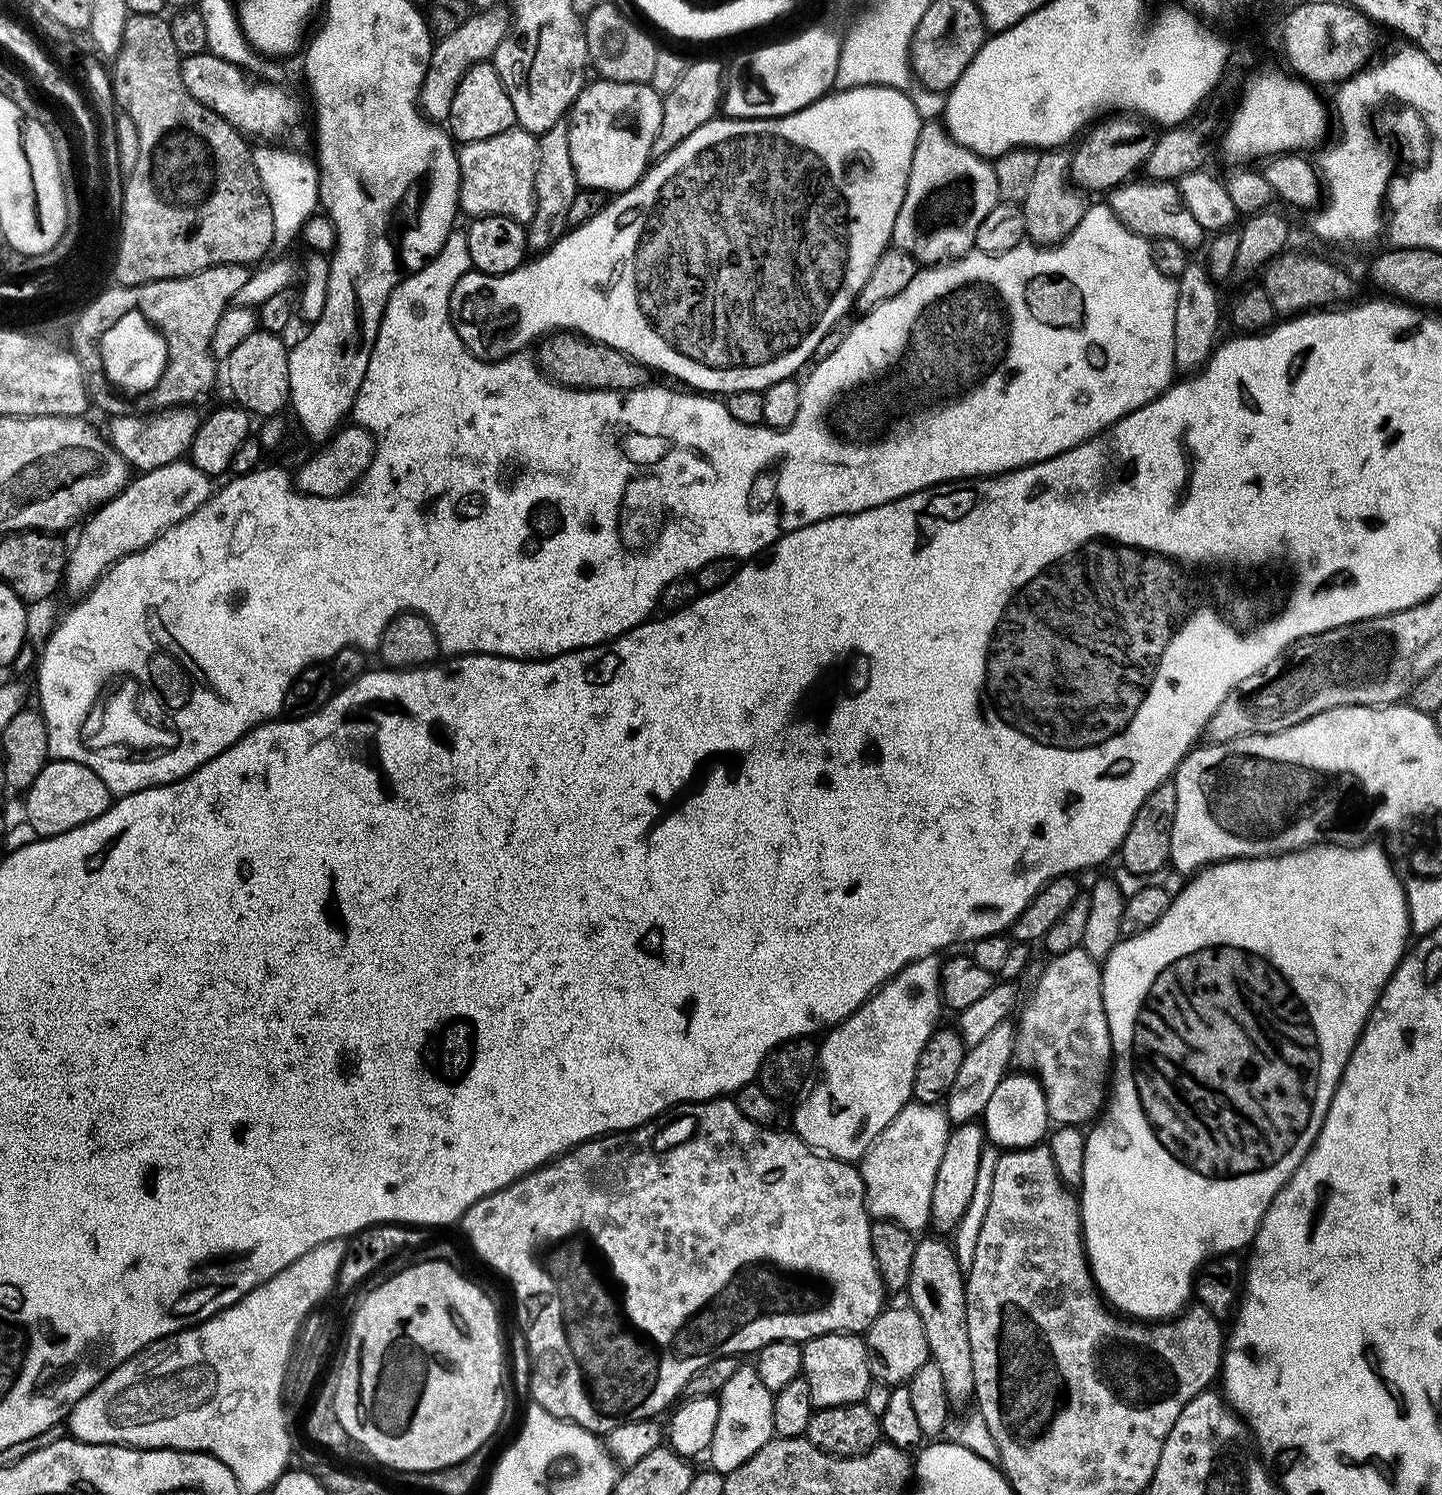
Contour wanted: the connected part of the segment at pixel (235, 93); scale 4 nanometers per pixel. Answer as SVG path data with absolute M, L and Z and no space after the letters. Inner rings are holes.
M209 51L183 57L180 73L182 82L186 82L186 90L190 90L198 102L229 120L243 135L252 134L262 138L258 140L272 142L274 138L288 133L298 122L298 106L293 96L281 89L281 85L274 82L252 82L254 84L248 85L250 80L243 69L215 57Z

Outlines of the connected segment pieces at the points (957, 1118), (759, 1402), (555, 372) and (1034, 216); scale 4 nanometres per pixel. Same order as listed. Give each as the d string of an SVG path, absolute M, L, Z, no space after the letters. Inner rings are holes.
M1011 1019L998 1022L985 1038L971 1045L963 1059L962 1066L946 1095L946 1111L953 1125L971 1123L986 1108L986 1104L998 1084L1009 1073L1013 1063L1013 1046L1016 1041L1016 1027Z
M741 1363L740 1368L731 1375L730 1380L719 1390L718 1426L714 1426L714 1438L706 1453L711 1471L727 1474L738 1470L742 1462L754 1458L768 1440L773 1439L772 1397L759 1378L758 1370L751 1363Z
M568 330L553 333L551 338L543 339L540 346L536 358L541 371L567 388L606 389L623 394L645 387L651 381L649 378L652 378L649 369L630 359L624 352Z
M1051 149L1041 153L1036 177L1021 208L1026 217L1029 241L1040 247L1052 247L1067 238L1082 222L1090 207L1089 197L1070 183L1071 153L1065 149Z

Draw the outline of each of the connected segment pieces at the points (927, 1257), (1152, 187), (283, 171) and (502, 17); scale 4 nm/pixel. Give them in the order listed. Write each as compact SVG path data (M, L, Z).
M944 1238L923 1240L914 1250L914 1262L910 1266L910 1282L906 1289L910 1306L922 1318L922 1330L926 1334L928 1355L942 1370L946 1378L946 1394L949 1401L964 1400L976 1391L974 1386L974 1358L970 1358L970 1334L966 1326L966 1272L960 1268L955 1247Z
M1140 178L1135 182L1125 182L1120 187L1111 189L1106 203L1112 209L1112 213L1130 231L1138 233L1149 241L1170 238L1189 250L1195 250L1200 243L1202 243L1201 245L1205 243L1205 230L1202 226L1198 226L1194 214L1190 214L1190 210L1186 210L1186 202L1180 197L1180 189L1175 183L1147 178Z
M262 144L255 147L252 160L258 170L259 180L270 202L274 219L274 238L269 251L276 256L285 255L290 246L290 230L299 231L305 221L317 211L320 197L319 169L312 161L298 152L272 148L273 145Z
M499 4L493 8L475 11L471 13L460 28L453 34L439 39L434 45L431 60L427 66L426 78L423 79L420 91L421 111L423 115L434 122L447 121L450 105L454 100L454 93L462 74L471 64L485 63L496 52L502 38L510 27L510 12Z

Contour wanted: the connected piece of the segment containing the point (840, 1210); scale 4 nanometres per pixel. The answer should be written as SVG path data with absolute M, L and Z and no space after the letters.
M735 1099L705 1100L692 1110L692 1128L688 1124L680 1128L676 1120L661 1119L626 1132L597 1136L595 1140L563 1152L559 1158L520 1177L516 1183L474 1202L472 1220L510 1227L508 1248L512 1248L512 1264L518 1264L519 1277L548 1276L540 1272L546 1268L578 1268L578 1280L570 1282L568 1278L568 1284L564 1280L564 1286L558 1280L556 1287L564 1288L566 1294L562 1296L559 1292L560 1302L552 1302L552 1306L544 1306L544 1292L528 1292L530 1298L542 1302L542 1308L535 1314L532 1347L526 1350L526 1356L532 1359L530 1396L542 1402L558 1419L571 1421L595 1434L610 1433L624 1423L659 1417L659 1412L663 1408L671 1409L677 1403L676 1395L681 1395L690 1380L715 1359L739 1357L742 1352L756 1354L776 1340L807 1342L831 1332L860 1334L872 1325L886 1304L886 1289L872 1249L872 1220L864 1200L859 1167L817 1152L795 1131L780 1132L784 1130L763 1128L750 1122L750 1118L738 1110Z

